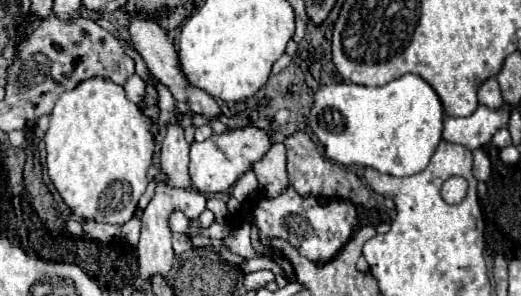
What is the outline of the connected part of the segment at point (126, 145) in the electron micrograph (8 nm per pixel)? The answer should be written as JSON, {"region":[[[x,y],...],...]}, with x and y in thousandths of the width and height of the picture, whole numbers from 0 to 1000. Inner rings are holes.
{"region":[[[177,260],[157,274],[146,301],[119,314],[96,389],[96,436],[88,443],[84,483],[92,598],[146,733],[215,760],[238,760],[257,733],[265,672],[284,625],[284,571],[296,524],[296,456],[288,449],[288,409],[273,389],[273,368],[242,334],[230,287],[215,280],[211,267]]]}

